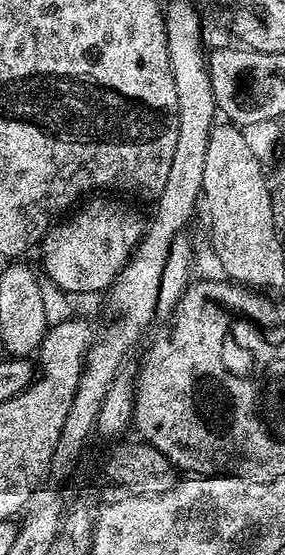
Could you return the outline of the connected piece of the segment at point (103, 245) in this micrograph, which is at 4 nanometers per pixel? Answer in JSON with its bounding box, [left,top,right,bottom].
[41,200,144,295]

